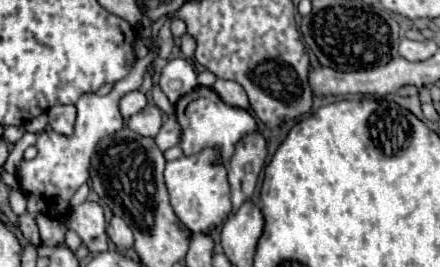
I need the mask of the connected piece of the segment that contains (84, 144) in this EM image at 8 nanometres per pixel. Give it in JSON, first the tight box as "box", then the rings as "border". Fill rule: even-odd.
{"box":[20,60,148,244],"border":[[[138,60],[134,64],[134,68],[130,70],[130,74],[126,78],[122,78],[120,82],[114,84],[114,88],[106,94],[84,94],[78,102],[78,118],[76,118],[76,126],[74,126],[74,136],[66,138],[50,128],[46,128],[44,132],[38,134],[38,154],[32,160],[22,160],[20,164],[20,188],[24,192],[24,196],[28,198],[28,214],[20,216],[20,230],[26,236],[28,242],[32,244],[40,244],[40,236],[38,236],[38,226],[34,222],[36,214],[48,214],[52,218],[60,218],[68,212],[68,202],[72,198],[72,194],[90,180],[90,158],[94,154],[94,148],[98,146],[98,140],[118,132],[124,126],[124,118],[120,114],[120,100],[126,92],[134,92],[140,90],[142,84],[142,76],[146,72],[148,60]]]}

